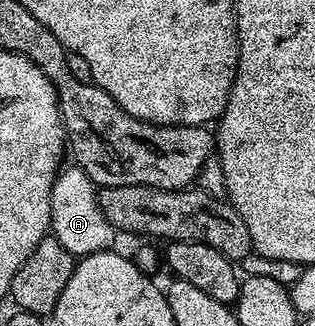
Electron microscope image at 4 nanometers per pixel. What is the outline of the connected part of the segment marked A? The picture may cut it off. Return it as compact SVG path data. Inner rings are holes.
M77 164L63 165L54 178L50 197L50 234L75 256L95 254L115 245L116 231L100 208L94 181Z

